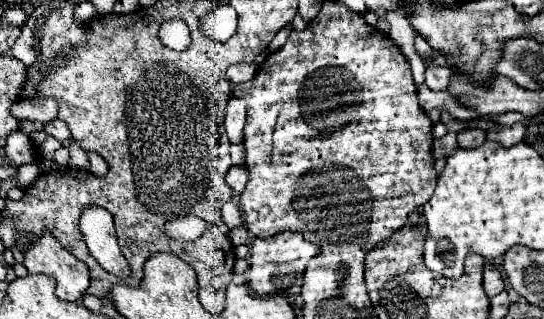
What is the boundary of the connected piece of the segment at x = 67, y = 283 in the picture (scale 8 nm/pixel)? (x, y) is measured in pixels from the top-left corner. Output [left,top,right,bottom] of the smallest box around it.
[25,232,89,302]

